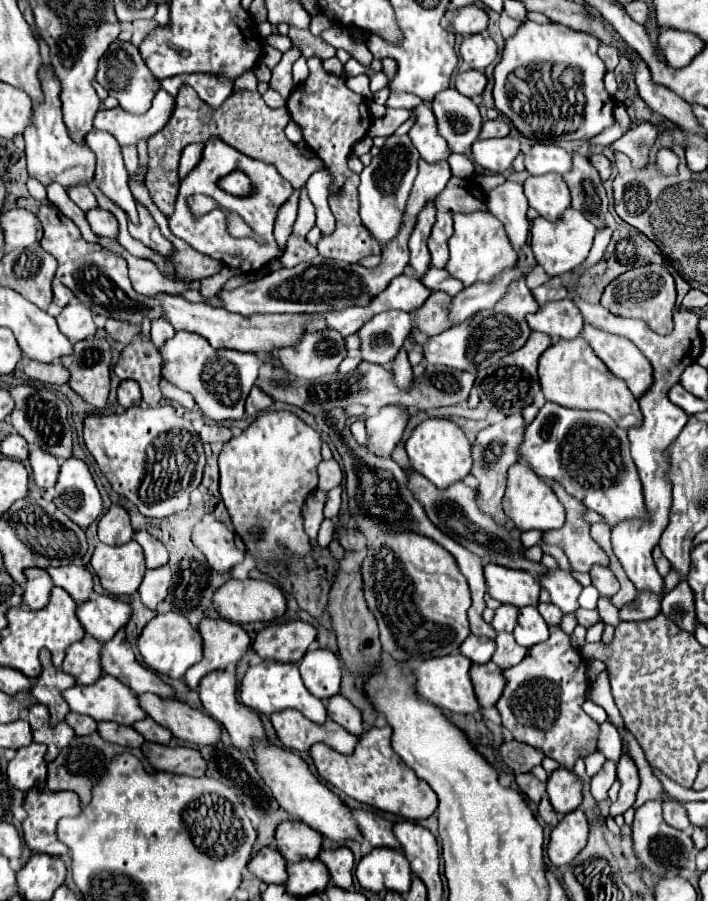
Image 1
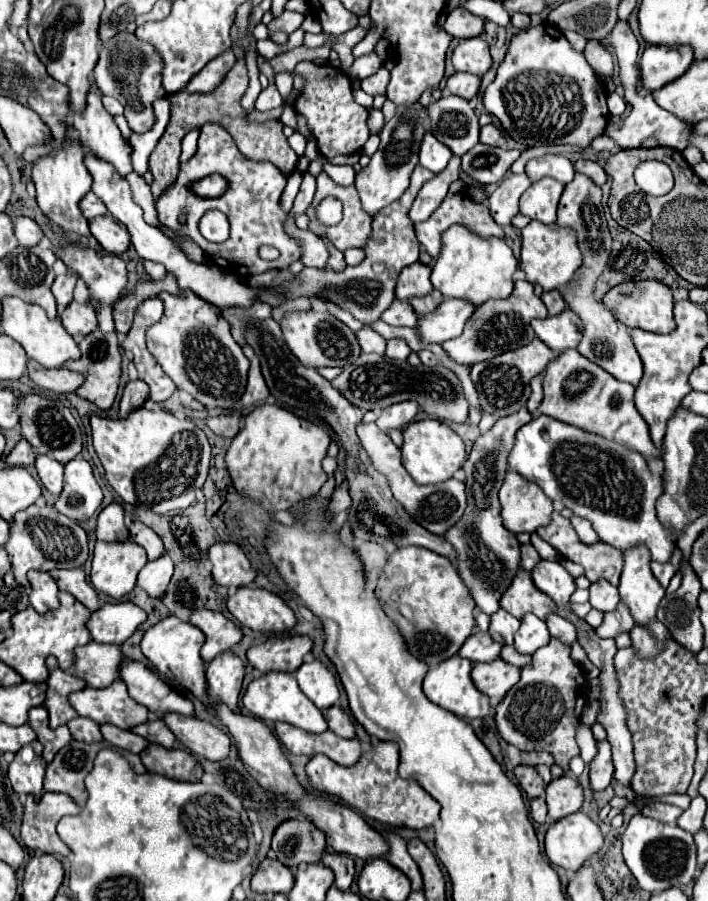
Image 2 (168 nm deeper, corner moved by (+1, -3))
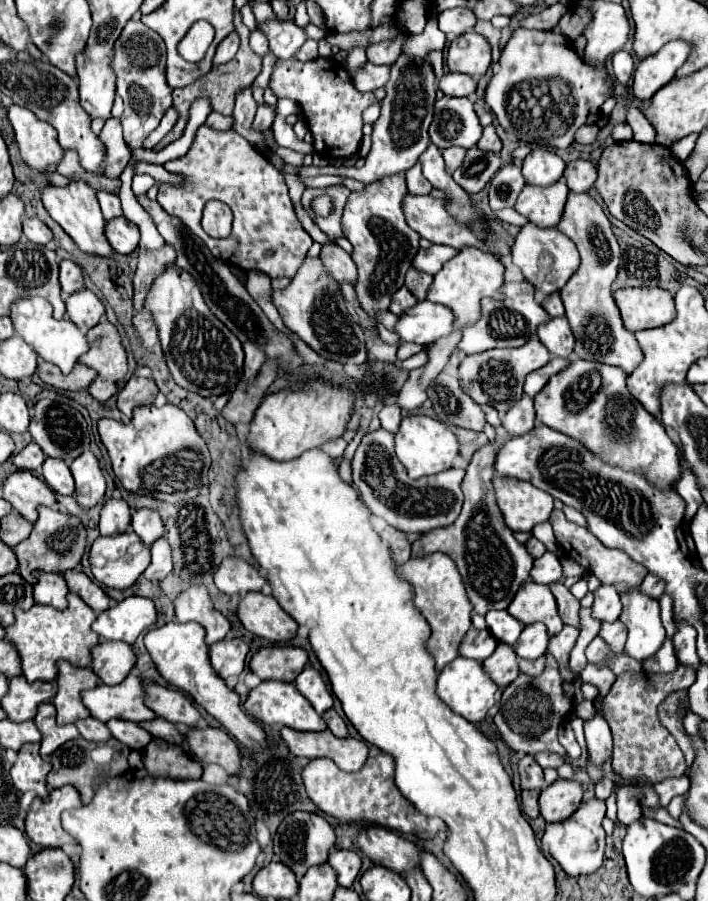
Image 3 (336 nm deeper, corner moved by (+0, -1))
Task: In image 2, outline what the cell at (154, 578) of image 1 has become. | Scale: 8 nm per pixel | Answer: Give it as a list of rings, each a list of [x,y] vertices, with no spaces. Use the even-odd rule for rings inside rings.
[[[166,553],[156,561],[148,561],[138,573],[138,587],[142,587],[150,597],[160,599],[170,583],[172,569],[172,559]]]

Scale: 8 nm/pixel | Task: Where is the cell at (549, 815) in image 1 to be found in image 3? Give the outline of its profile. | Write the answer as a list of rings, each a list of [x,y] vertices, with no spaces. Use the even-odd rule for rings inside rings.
[[[521,791],[521,807],[523,807],[523,813],[531,819],[539,817],[539,793],[537,791]]]

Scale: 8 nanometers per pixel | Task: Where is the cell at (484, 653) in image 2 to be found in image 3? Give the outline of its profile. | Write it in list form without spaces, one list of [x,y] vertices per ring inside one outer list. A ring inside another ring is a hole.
[[[469,629],[467,637],[463,639],[461,647],[459,647],[459,653],[467,659],[477,659],[477,661],[483,661],[487,659],[497,647],[497,639],[487,631],[479,631],[479,629]]]

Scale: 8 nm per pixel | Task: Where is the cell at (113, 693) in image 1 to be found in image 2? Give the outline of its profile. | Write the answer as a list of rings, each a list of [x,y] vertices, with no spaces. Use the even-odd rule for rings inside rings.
[[[120,679],[106,689],[84,687],[68,695],[68,701],[80,717],[88,717],[98,725],[112,723],[122,729],[132,729],[148,721],[148,709],[128,695],[126,685]]]

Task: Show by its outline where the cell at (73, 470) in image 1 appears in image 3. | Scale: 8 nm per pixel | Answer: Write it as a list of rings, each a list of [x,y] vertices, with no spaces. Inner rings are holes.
[[[85,451],[71,463],[71,473],[75,477],[75,499],[83,507],[93,507],[103,501],[105,477],[99,467],[99,459]]]

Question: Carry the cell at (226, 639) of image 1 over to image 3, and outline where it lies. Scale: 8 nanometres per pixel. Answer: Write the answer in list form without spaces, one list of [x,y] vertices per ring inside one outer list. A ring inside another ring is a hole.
[[[193,585],[193,587],[185,589],[185,593],[177,595],[177,599],[173,603],[175,603],[177,621],[191,619],[205,629],[207,645],[225,639],[225,635],[231,629],[229,621],[213,607],[211,597],[203,585]]]

